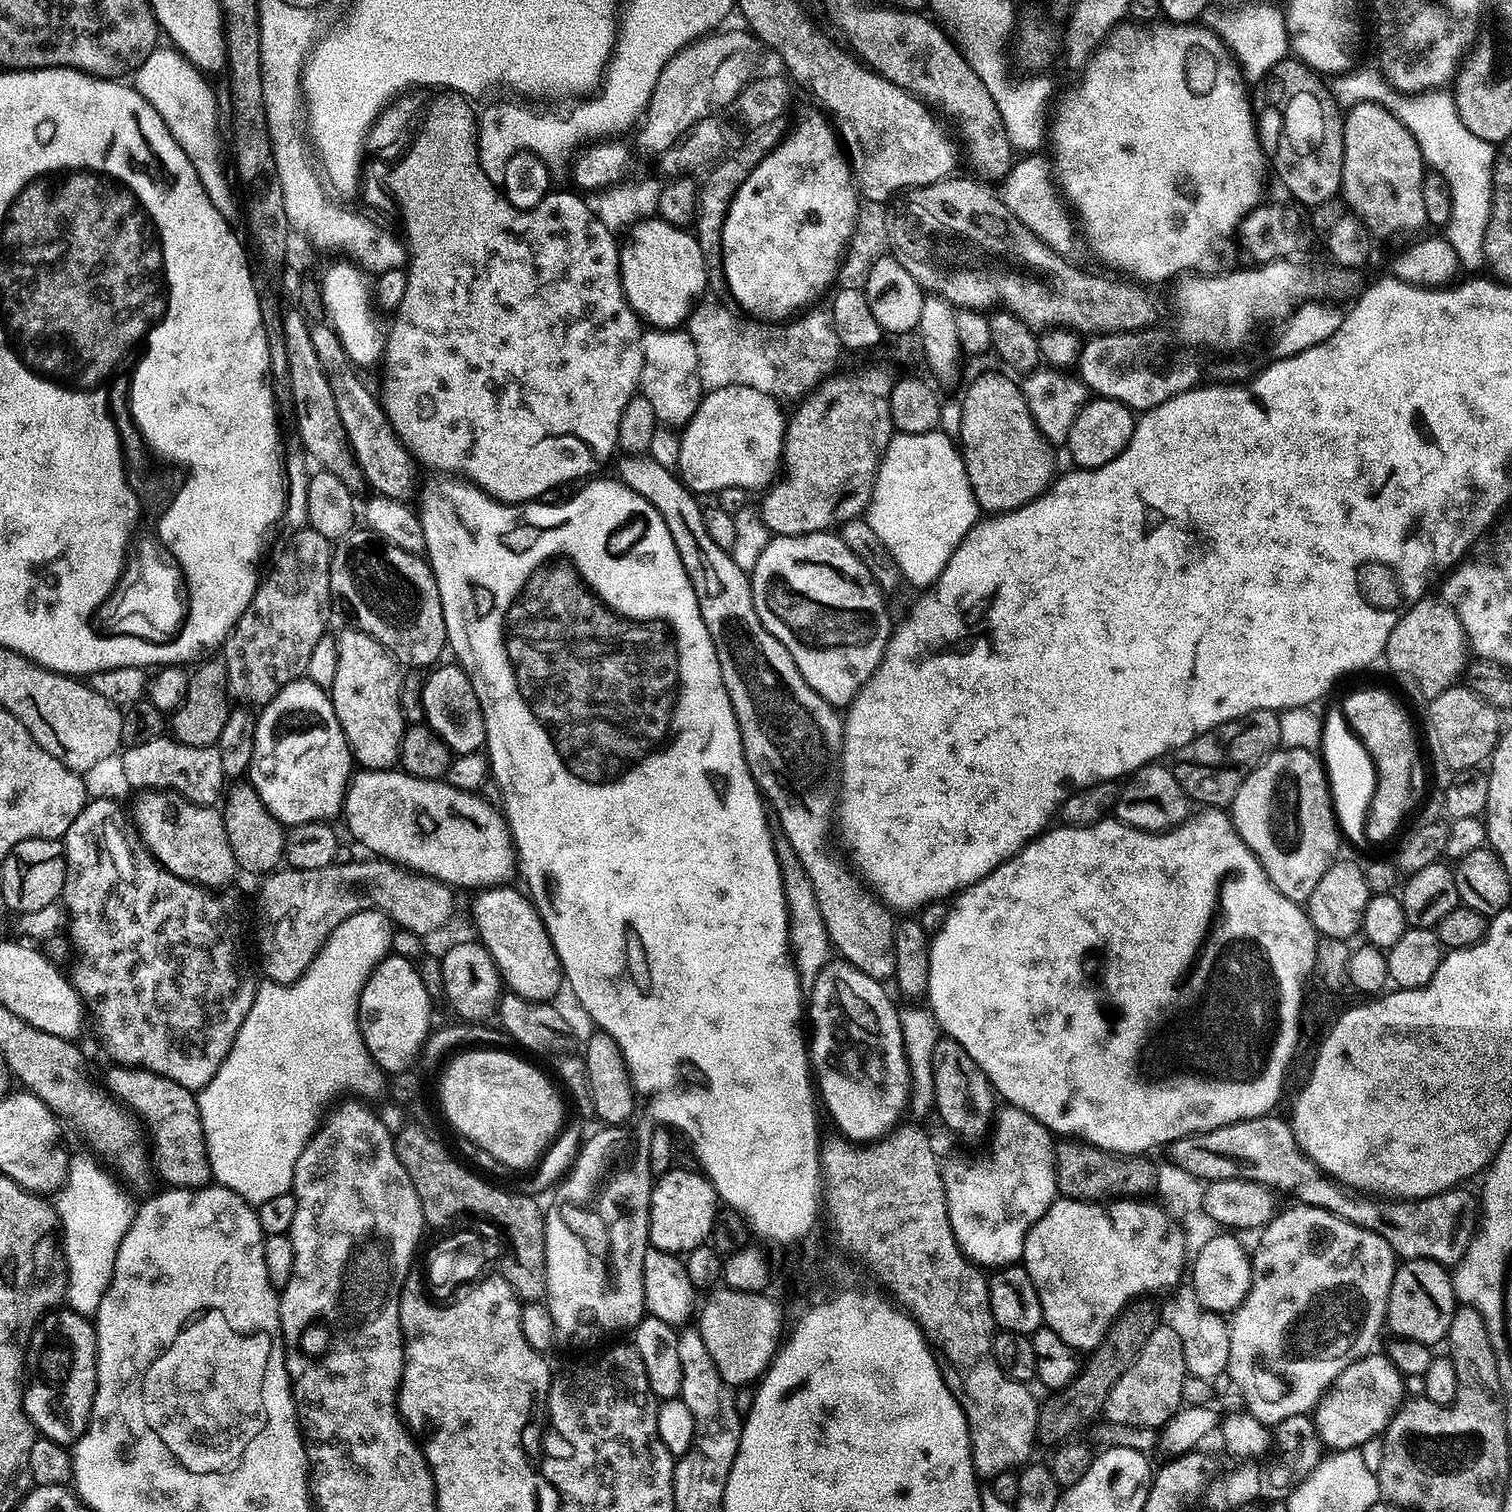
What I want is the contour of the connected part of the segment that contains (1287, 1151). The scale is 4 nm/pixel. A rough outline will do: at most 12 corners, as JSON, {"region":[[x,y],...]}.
{"region":[[1276,1114],[1167,1145],[1201,1182],[1249,1180],[1376,1232],[1404,1260],[1459,1265],[1478,1227],[1463,1187],[1349,1194]]}

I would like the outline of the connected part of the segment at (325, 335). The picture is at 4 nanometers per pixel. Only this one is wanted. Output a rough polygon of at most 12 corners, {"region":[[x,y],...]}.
{"region":[[309,327],[367,487],[411,501],[417,461],[336,329]]}

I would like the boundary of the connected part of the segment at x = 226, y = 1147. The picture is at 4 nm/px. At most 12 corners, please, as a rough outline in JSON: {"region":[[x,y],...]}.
{"region":[[356,912],[264,982],[198,1093],[219,1187],[291,1192],[326,1109],[385,1095],[356,1015],[392,952]]}

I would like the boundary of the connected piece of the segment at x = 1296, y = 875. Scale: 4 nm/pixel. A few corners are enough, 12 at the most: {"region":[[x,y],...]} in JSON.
{"region":[[1271,752],[1238,786],[1236,832],[1308,901],[1341,855],[1328,775]]}

